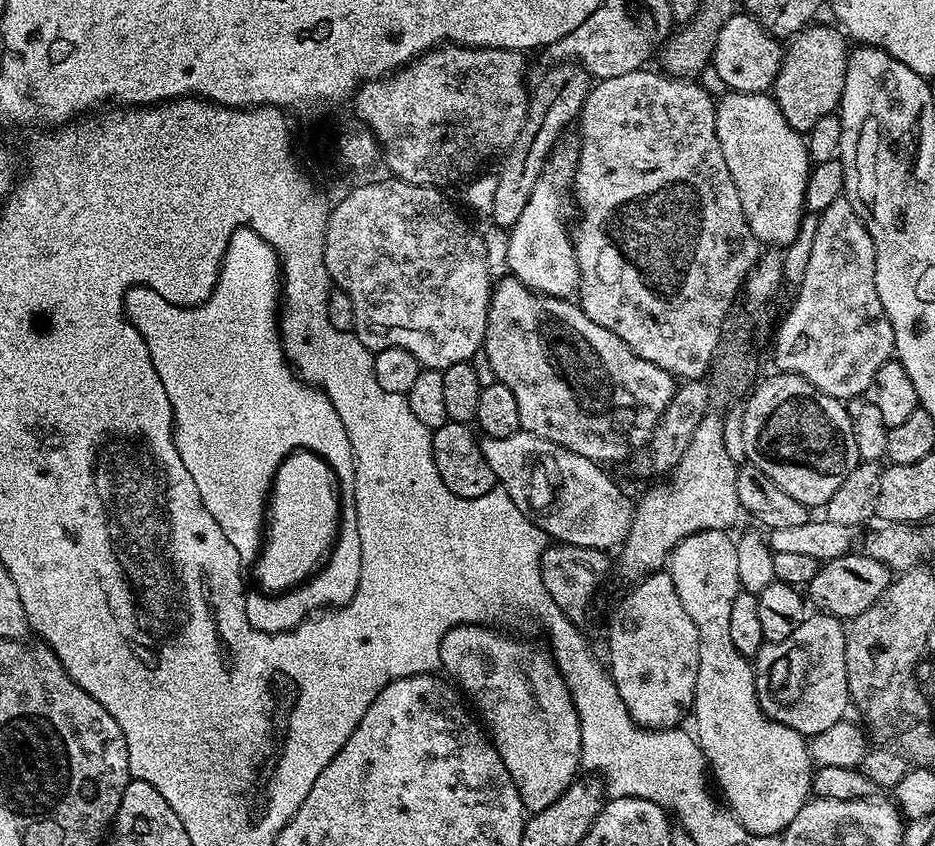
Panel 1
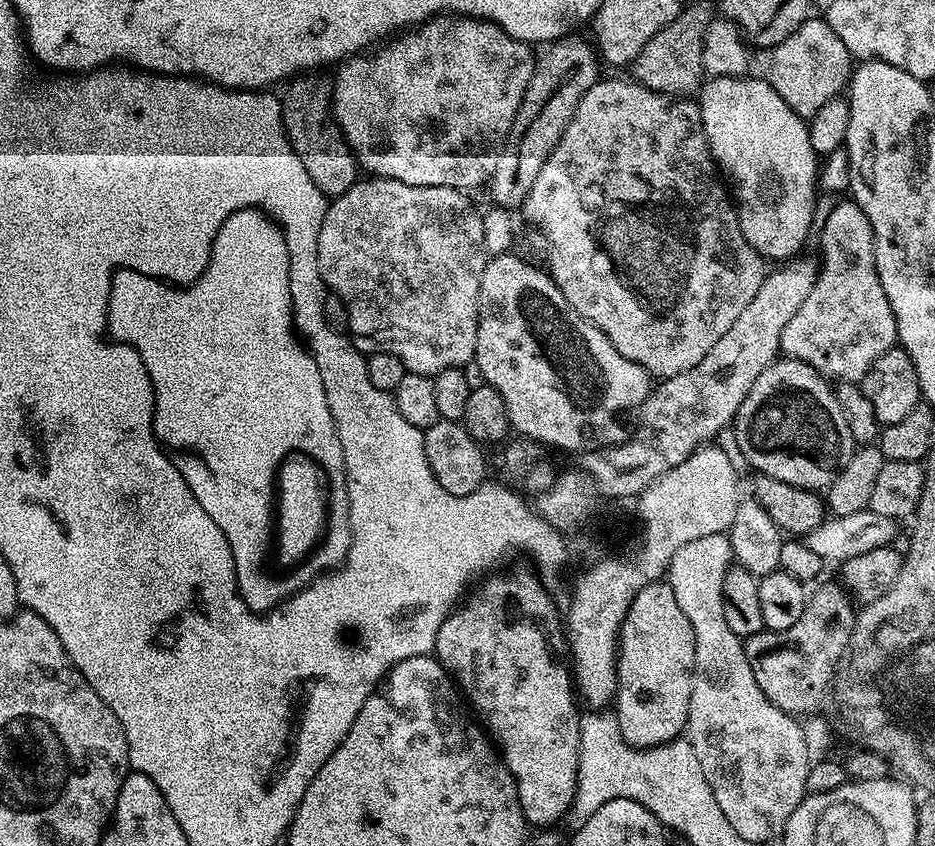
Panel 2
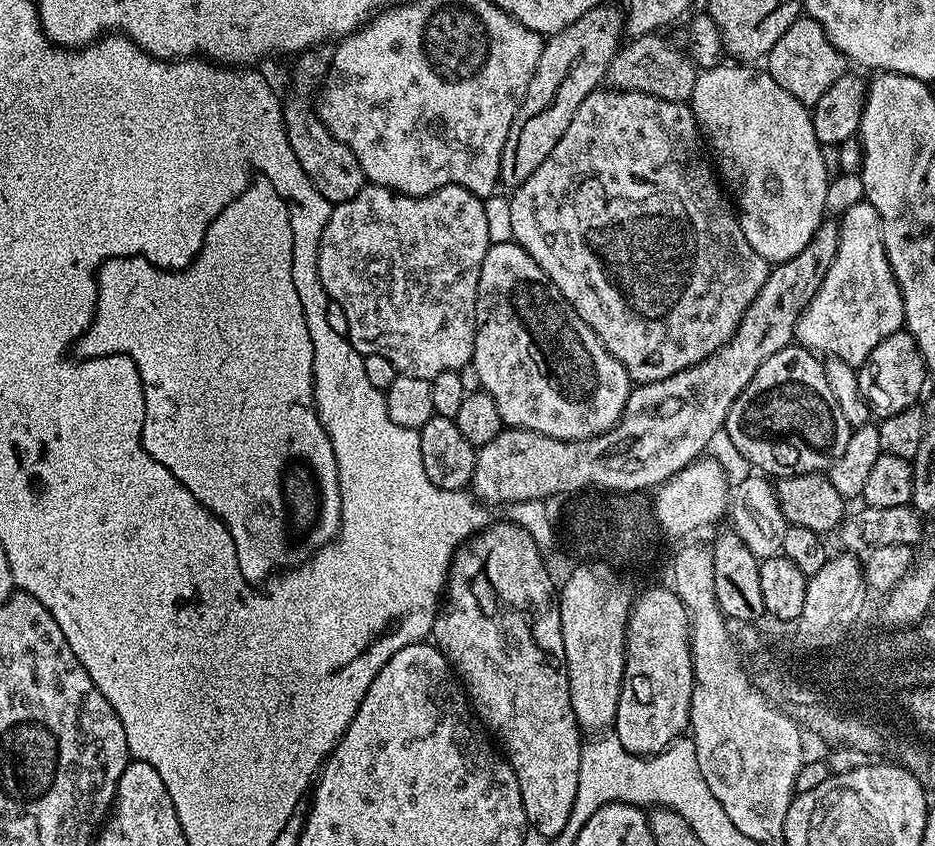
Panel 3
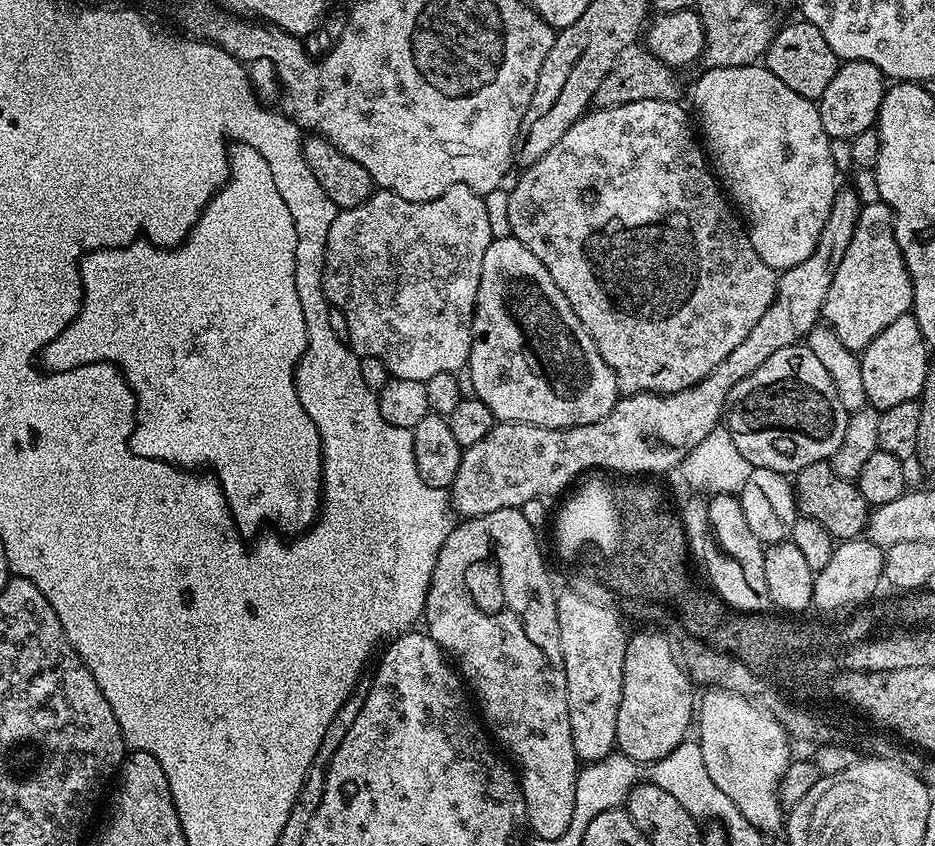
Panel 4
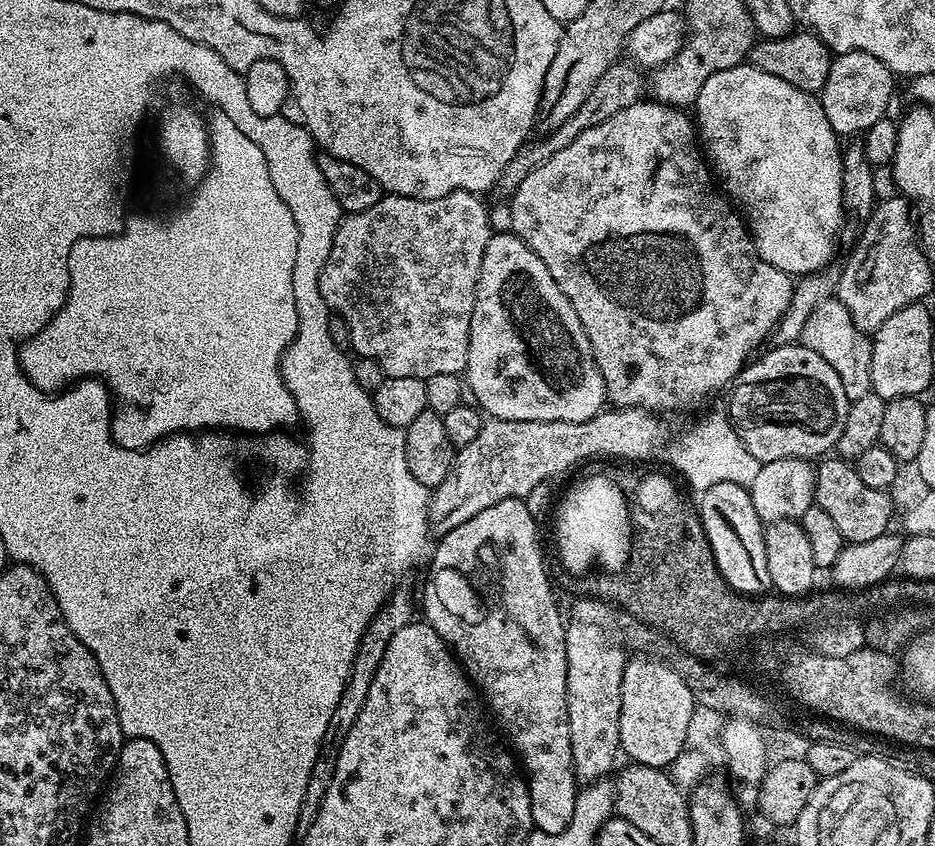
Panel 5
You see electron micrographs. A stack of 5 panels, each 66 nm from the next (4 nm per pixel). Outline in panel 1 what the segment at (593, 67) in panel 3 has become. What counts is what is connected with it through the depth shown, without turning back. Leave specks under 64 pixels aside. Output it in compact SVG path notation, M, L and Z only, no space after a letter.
M571 62L552 64L549 69L549 72L537 82L536 88L534 84L531 89L528 97L528 117L522 126L522 134L518 134L514 146L499 161L498 169L500 168L500 172L495 173L496 189L494 190L494 206L490 213L490 220L493 225L507 230L511 230L514 222L518 222L518 217L522 215L522 210L526 210L526 202L530 202L530 194L534 194L534 186L541 173L544 172L544 165L547 164L549 156L556 151L561 143L560 135L567 130L571 120L573 123L579 117L580 108L588 96L590 77L581 64Z

